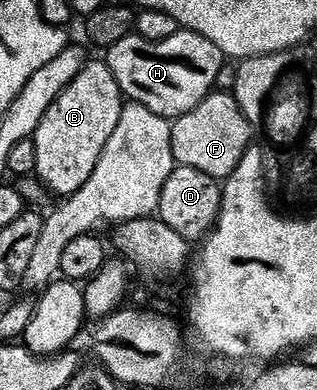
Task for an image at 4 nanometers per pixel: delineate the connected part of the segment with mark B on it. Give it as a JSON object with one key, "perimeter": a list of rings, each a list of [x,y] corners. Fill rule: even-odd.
{"perimeter":[[[105,63],[86,64],[67,91],[51,103],[51,111],[43,115],[43,123],[39,123],[37,134],[31,138],[37,156],[36,176],[50,194],[58,193],[61,199],[70,197],[79,192],[87,179],[91,179],[103,155],[103,147],[107,147],[107,139],[111,139],[115,127],[119,127],[122,108],[119,83]]]}

